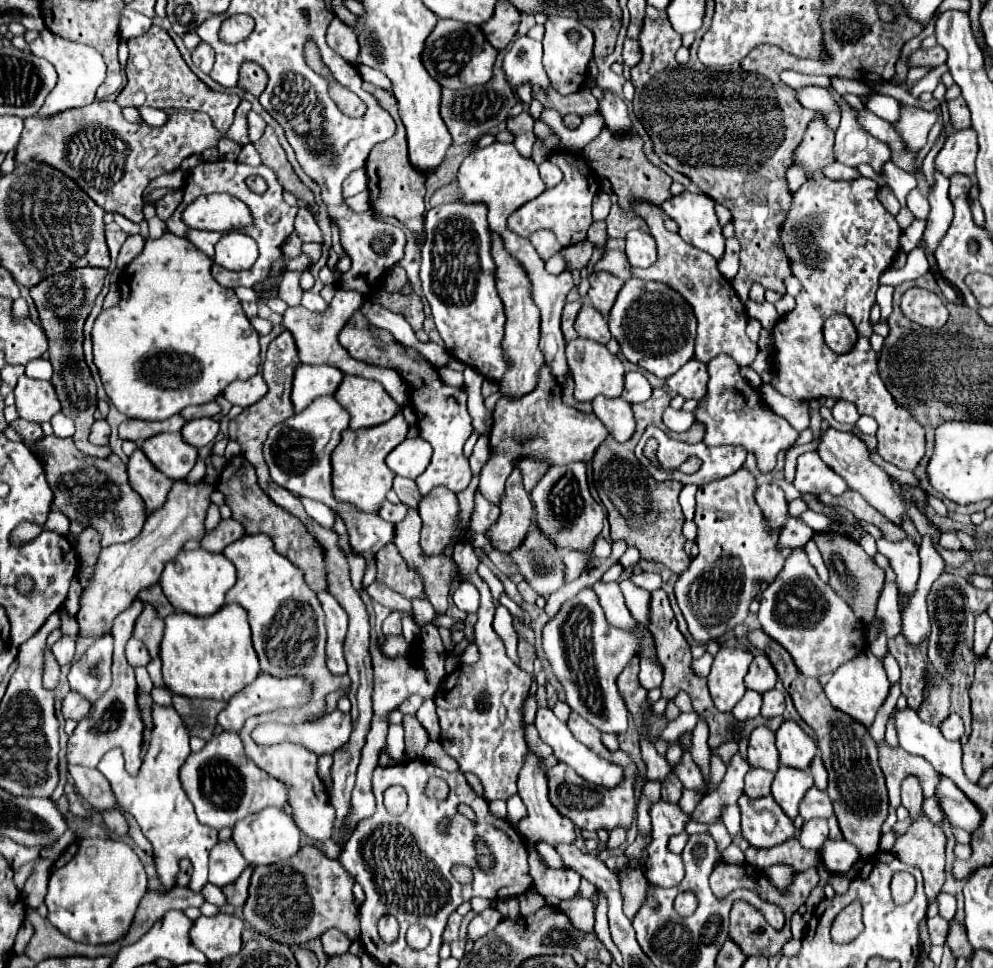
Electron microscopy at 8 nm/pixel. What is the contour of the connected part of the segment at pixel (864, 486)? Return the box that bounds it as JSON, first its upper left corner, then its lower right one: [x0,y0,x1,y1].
[818,430,906,524]

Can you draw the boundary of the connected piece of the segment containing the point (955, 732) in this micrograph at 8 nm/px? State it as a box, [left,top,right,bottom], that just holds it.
[940,712,964,740]

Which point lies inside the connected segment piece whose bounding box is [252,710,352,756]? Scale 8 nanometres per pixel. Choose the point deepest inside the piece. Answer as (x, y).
(323, 737)

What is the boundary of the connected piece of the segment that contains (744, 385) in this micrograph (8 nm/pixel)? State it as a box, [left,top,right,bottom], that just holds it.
[694,354,798,472]

